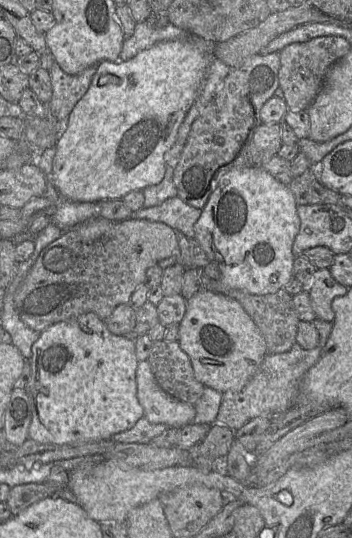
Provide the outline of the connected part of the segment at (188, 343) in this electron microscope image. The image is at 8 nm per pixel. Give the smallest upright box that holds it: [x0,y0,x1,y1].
[178,288,267,394]

